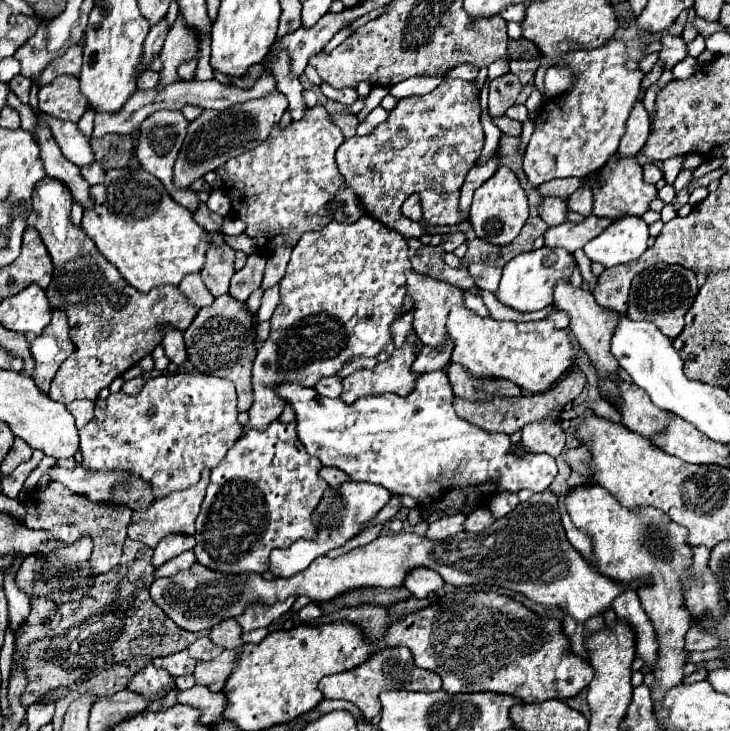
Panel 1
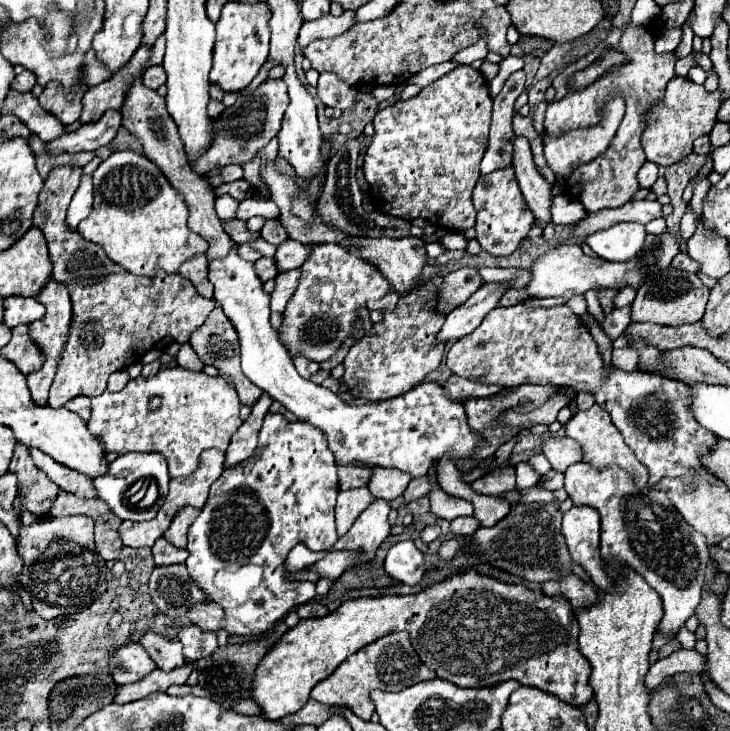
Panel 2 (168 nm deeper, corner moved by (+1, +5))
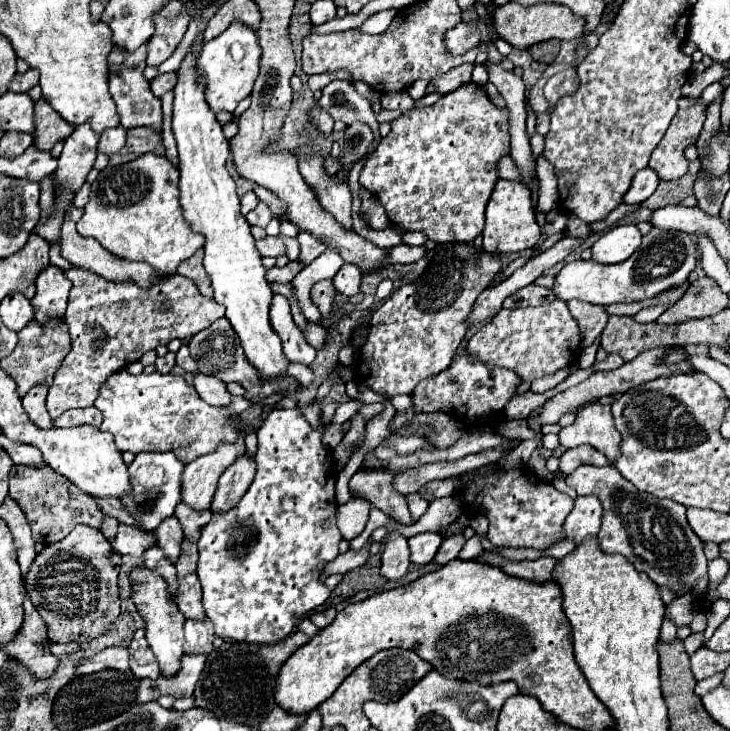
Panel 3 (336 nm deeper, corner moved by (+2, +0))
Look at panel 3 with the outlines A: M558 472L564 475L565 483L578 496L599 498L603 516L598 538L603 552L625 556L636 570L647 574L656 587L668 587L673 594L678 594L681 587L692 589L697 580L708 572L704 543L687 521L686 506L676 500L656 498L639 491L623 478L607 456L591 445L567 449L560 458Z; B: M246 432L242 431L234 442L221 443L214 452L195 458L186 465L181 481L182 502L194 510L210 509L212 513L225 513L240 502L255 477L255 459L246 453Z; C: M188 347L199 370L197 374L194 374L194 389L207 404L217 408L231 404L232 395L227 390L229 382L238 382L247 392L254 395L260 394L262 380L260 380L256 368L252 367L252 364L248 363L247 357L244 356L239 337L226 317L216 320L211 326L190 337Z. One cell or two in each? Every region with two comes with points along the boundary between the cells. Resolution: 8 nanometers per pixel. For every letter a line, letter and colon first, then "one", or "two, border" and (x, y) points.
A: two, border (612, 464), (602, 466), (583, 464), (564, 475)
B: two, border (246, 453), (229, 465), (219, 476), (212, 495), (210, 508)
C: two, border (198, 373), (213, 375), (226, 383)

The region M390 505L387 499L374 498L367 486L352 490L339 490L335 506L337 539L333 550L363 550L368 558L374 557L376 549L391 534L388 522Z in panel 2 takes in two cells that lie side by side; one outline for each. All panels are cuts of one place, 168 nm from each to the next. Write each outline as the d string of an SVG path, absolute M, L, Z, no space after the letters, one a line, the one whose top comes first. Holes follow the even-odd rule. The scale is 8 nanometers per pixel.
M367 486L352 490L339 490L335 506L337 535L342 537L349 531L358 515L370 505L374 496Z
M376 497L358 515L349 531L337 539L333 550L363 550L368 558L374 557L376 549L391 534L388 522L390 505L387 499Z

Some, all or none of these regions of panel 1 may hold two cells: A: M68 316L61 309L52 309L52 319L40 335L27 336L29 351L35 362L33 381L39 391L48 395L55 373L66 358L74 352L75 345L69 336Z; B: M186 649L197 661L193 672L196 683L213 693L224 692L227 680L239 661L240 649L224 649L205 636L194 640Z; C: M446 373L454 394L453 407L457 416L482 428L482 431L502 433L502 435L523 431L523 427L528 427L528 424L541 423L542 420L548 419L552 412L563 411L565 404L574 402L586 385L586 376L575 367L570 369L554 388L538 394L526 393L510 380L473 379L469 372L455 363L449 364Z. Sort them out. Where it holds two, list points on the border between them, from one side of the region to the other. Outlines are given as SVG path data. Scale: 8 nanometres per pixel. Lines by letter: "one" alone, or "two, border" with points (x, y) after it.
A: one
B: two, border (223, 648), (212, 659), (197, 661)
C: two, border (525, 392), (515, 398), (496, 396), (481, 402), (454, 397)

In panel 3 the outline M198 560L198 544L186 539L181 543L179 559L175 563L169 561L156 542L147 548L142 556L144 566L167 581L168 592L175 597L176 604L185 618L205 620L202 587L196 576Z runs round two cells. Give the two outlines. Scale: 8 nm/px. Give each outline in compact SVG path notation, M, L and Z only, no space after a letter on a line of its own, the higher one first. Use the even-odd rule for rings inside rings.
M183 539L179 559L174 563L177 576L176 604L186 619L205 620L202 603L202 587L196 576L198 565L198 544Z
M156 542L143 553L142 563L149 568L149 570L157 572L157 574L166 580L168 584L168 592L176 597L178 583L175 565L169 561L167 555L164 555L162 548L159 548Z

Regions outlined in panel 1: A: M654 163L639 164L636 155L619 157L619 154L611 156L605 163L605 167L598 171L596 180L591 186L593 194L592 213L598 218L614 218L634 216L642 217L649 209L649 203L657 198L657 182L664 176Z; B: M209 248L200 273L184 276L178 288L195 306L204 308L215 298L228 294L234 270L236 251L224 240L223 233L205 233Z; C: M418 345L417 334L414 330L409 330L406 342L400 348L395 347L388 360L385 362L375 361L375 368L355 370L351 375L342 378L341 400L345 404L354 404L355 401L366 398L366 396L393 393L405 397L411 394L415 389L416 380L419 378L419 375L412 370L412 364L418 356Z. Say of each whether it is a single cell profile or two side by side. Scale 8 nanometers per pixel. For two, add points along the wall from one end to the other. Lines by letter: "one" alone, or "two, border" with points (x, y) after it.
A: two, border (643, 165), (643, 179), (654, 185)
B: two, border (200, 273), (199, 275), (204, 285), (214, 298)
C: one

